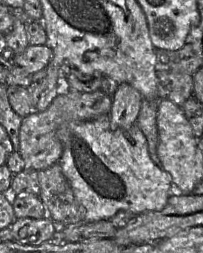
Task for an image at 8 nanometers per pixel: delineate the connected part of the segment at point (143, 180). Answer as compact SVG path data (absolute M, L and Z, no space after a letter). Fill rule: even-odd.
M109 113L89 121L66 122L57 130L57 136L63 146L59 164L85 209L85 221L109 220L119 211L159 211L172 196L171 175L152 161L147 139L137 126L113 129Z

